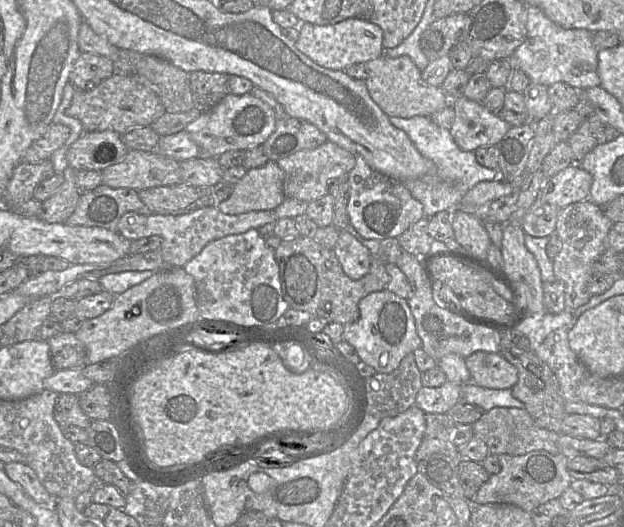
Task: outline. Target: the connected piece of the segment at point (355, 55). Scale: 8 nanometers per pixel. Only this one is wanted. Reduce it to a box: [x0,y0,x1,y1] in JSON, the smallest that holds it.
[295,18,384,71]

